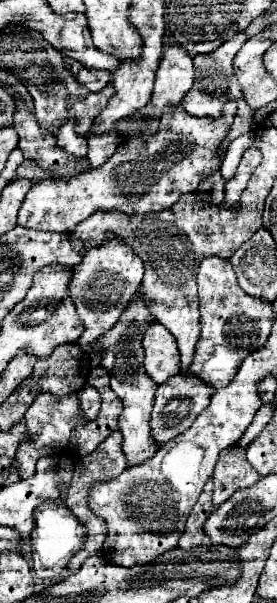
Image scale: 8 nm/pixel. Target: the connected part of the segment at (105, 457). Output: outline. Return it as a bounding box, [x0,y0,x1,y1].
[66,432,128,572]

